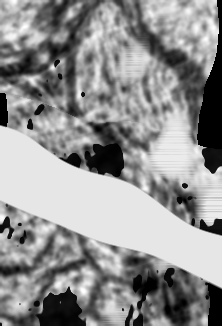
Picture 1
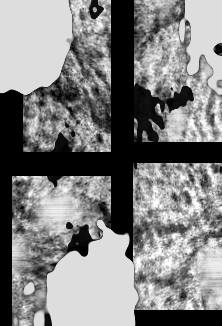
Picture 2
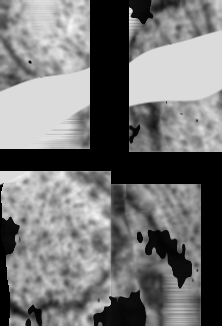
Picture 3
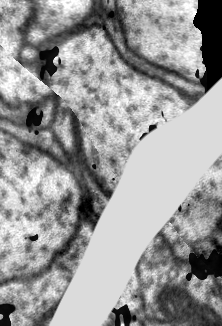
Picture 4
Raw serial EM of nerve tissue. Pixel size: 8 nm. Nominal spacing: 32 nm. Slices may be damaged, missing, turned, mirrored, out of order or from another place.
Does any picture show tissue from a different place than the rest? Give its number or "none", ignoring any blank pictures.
none

